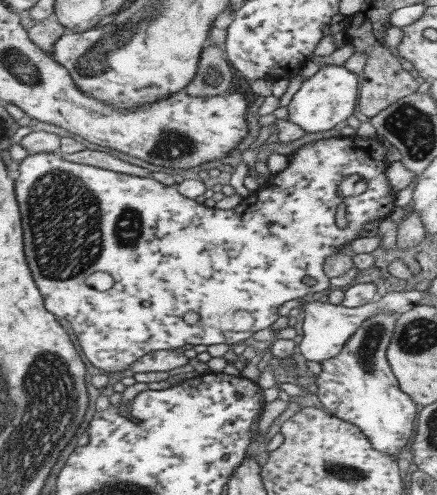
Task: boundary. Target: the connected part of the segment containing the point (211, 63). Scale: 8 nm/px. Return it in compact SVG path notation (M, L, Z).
M218 45L204 48L199 58L197 74L187 85L189 96L219 96L228 93L236 73Z

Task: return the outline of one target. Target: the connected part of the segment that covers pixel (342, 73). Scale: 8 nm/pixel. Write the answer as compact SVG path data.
M328 66L316 72L312 78L304 80L300 90L288 104L288 121L302 128L303 133L325 132L342 127L358 103L358 75L342 66Z

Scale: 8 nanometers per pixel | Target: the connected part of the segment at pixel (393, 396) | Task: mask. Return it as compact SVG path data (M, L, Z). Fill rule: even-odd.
M380 311L380 313L374 313L364 320L358 330L350 336L350 340L344 343L344 347L338 355L322 361L322 369L316 375L314 384L317 399L323 404L323 408L327 412L360 427L362 433L372 441L374 449L382 451L382 453L390 453L396 458L399 458L400 454L404 452L406 443L410 441L409 438L412 438L418 412L416 403L400 389L386 356L388 344L393 338L394 326L399 315L394 311L388 311L388 313Z

